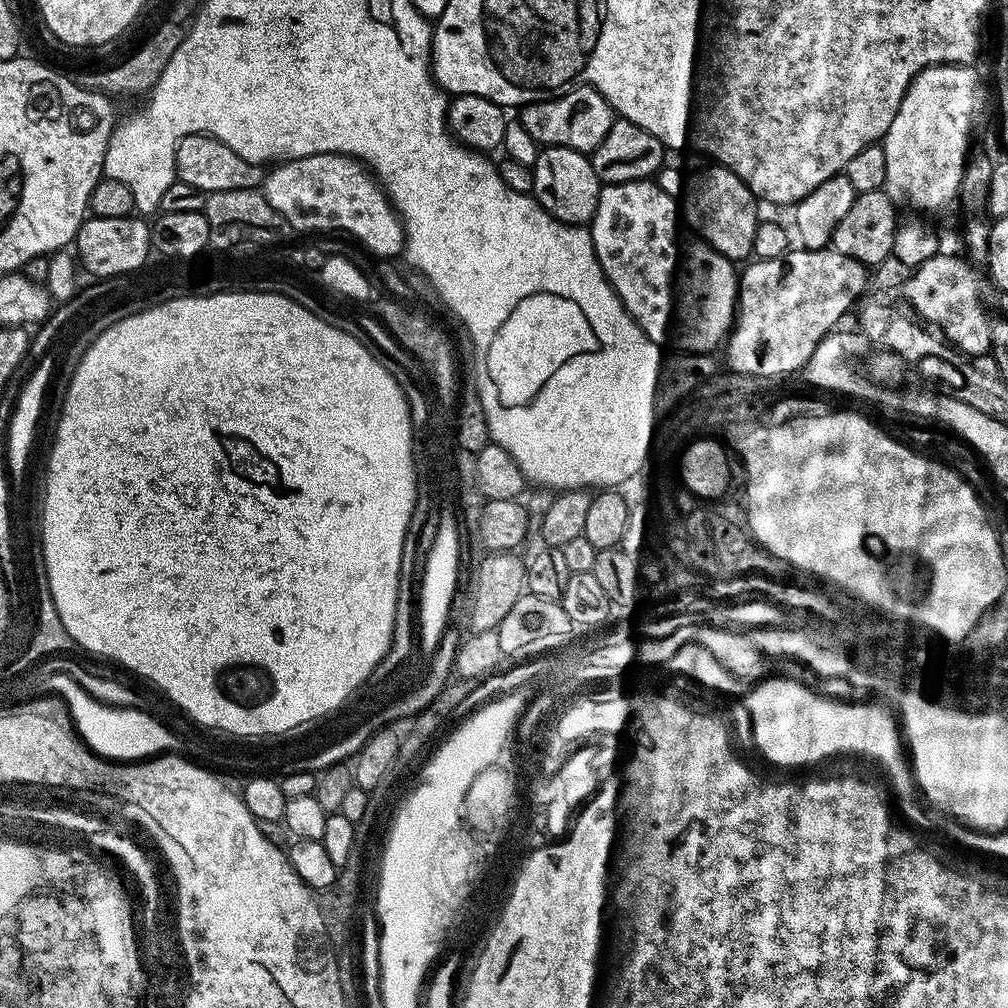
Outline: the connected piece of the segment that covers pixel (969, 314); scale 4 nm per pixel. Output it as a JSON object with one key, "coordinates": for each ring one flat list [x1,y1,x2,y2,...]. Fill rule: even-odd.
{"coordinates":[[937,254,930,257,909,275,912,277,904,284,904,296,923,321,929,325,937,324,932,326,939,329,943,339,953,349,961,348,973,358,979,358,989,355,992,346,992,320,980,297,980,276,976,273,979,271,963,255,960,256]]}

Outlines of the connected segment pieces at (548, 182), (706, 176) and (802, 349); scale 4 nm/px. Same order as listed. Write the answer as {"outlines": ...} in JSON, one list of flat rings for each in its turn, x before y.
{"outlines":[[[566,146,541,147,538,158,530,165,534,174,531,195,555,218,564,224,584,226,596,212,600,197,601,182,594,174,591,159,578,150]],[[708,166,697,176,700,177,692,192,692,208,700,223,699,235,714,251,722,253,728,260,747,261,753,255,754,234,758,223,757,197,744,185,742,178,738,178,738,174,728,168]],[[796,246,778,258,753,259,748,266,738,276,740,294,736,322,722,348,722,353,728,359,727,367,742,375,782,375,788,378,791,377,791,372,796,372,799,368,801,371,807,365,810,354,814,354,820,339,839,325,836,323,851,310,852,303,854,308,861,299,859,296,870,288,870,272,866,265,854,258,846,258,846,254,838,254,838,250,830,246]]]}

